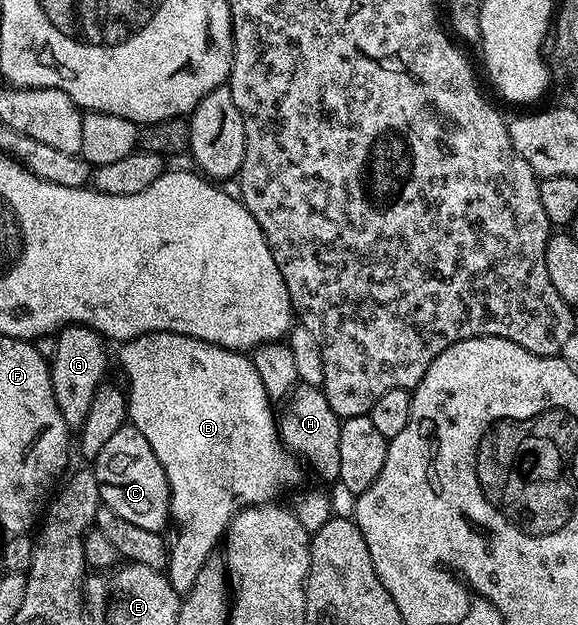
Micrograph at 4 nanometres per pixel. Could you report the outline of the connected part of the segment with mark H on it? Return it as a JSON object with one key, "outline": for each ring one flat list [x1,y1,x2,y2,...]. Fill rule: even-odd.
{"outline":[[300,382,285,400,284,406,284,415,282,411,278,423,281,442,297,458,306,465,308,463,322,480,337,482,341,473,338,444,342,421,330,407,323,390]]}

